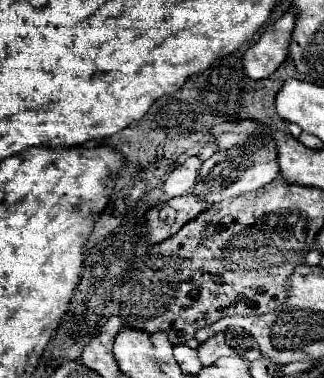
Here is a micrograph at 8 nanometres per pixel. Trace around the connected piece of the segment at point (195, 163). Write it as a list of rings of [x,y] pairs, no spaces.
[[[193,156],[193,158],[187,158],[185,164],[181,164],[179,168],[175,168],[169,178],[165,180],[163,184],[163,192],[167,198],[173,198],[173,196],[183,196],[183,194],[189,194],[191,192],[191,186],[195,186],[197,178],[199,178],[199,170],[203,166],[203,160]]]

